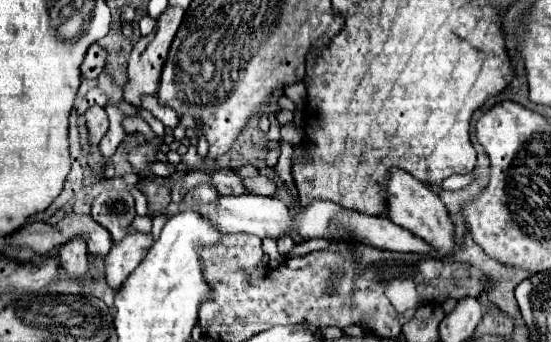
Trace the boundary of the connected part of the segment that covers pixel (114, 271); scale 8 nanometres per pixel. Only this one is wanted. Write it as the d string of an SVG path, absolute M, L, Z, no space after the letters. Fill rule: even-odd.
M129 233L123 241L113 245L109 257L105 259L107 267L107 281L113 289L119 289L121 283L127 281L127 277L135 271L135 267L143 261L147 255L147 249L153 243L151 233Z

